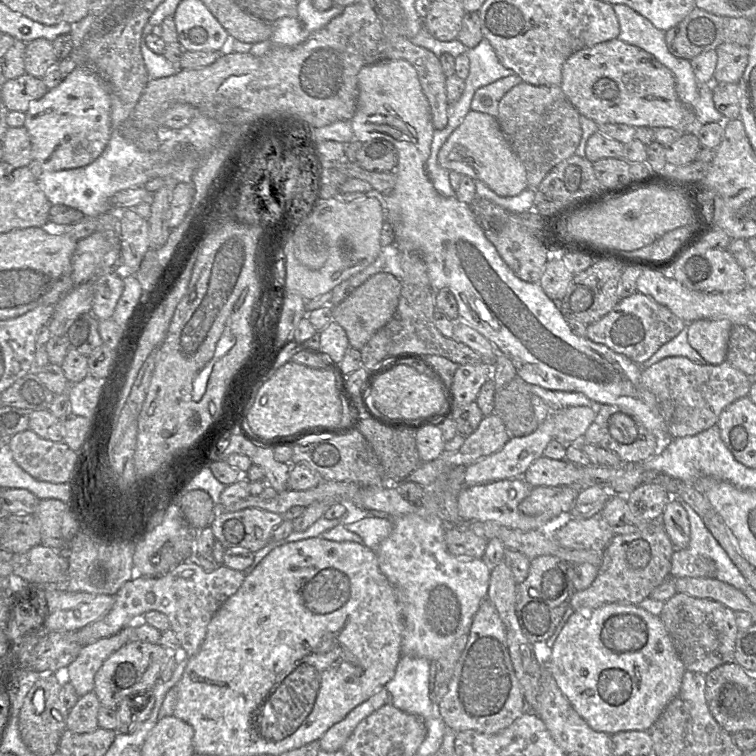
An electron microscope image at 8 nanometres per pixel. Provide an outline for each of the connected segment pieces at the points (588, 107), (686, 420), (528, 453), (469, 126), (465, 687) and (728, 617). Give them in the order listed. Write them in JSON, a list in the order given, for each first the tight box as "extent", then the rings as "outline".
[{"extent":[560,38,697,133],"outline":[[[618,38],[572,54],[563,64],[560,84],[579,114],[596,124],[668,127],[684,133],[697,128],[697,118],[676,92],[673,73],[645,50]]]},{"extent":[641,356,751,439],"outline":[[[683,356],[667,357],[642,368],[641,382],[656,396],[672,439],[693,436],[717,424],[722,411],[736,400],[748,396],[751,388],[748,376],[727,361],[718,365],[698,364]]]},{"extent":[465,411,554,487],"outline":[[[551,411],[531,434],[522,437],[511,437],[497,452],[467,465],[465,467],[465,486],[472,487],[503,479],[523,477],[528,467],[543,456],[545,448],[554,439],[554,418],[552,413]]]},{"extent":[437,110,528,196],"outline":[[[470,110],[439,150],[437,161],[444,169],[482,181],[499,196],[516,196],[528,188],[524,164],[504,136],[497,119],[486,113]]]},{"extent":[437,599,528,734],"outline":[[[485,599],[473,618],[467,643],[454,667],[448,691],[437,705],[437,714],[447,727],[456,732],[474,730],[483,734],[496,734],[526,711],[528,709],[523,690],[515,675],[508,650],[505,625],[494,604]]]},{"extent":[660,592,738,675],"outline":[[[677,592],[664,603],[660,618],[687,671],[706,675],[716,667],[734,661],[738,633],[735,613],[722,603]]]}]

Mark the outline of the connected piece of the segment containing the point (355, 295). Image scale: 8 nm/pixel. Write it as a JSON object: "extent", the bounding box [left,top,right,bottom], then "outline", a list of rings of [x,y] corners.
{"extent":[332,273,402,350],"outline":[[[377,273],[333,307],[332,319],[345,330],[352,348],[361,350],[368,340],[389,322],[398,306],[402,286],[402,281],[394,275]]]}

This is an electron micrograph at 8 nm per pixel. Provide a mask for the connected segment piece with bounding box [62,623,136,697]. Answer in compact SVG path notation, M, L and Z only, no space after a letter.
M136 623L129 624L112 636L83 646L76 659L63 672L63 681L69 681L79 697L94 691L97 671L114 651L136 639L135 629Z

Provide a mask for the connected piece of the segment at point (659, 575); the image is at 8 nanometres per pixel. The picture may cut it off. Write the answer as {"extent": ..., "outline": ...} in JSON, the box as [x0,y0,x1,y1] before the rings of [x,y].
{"extent":[570,521,676,612],"outline":[[[661,521],[632,534],[615,535],[603,550],[603,560],[593,583],[585,590],[575,591],[570,606],[575,611],[589,612],[608,603],[638,605],[668,578],[672,578],[671,560],[676,548]]]}

